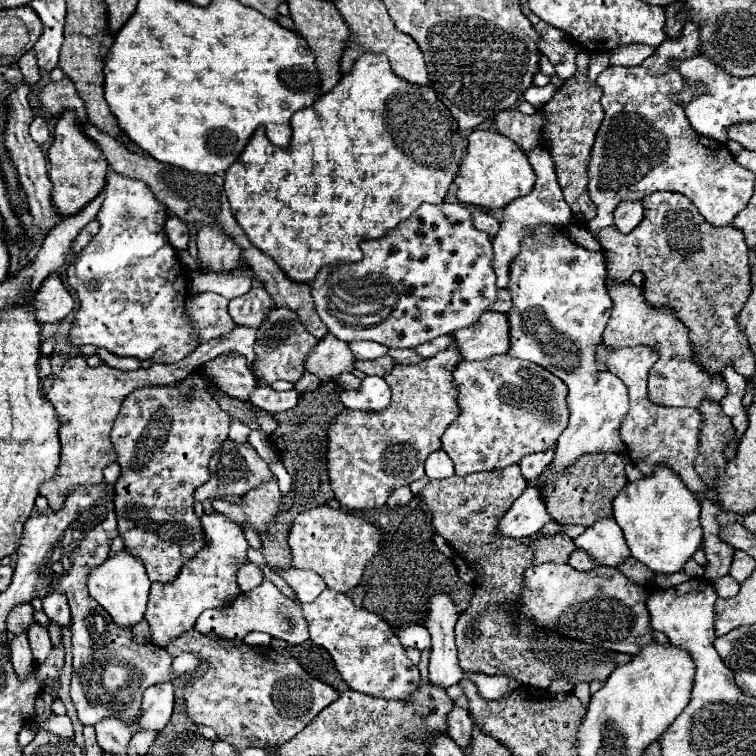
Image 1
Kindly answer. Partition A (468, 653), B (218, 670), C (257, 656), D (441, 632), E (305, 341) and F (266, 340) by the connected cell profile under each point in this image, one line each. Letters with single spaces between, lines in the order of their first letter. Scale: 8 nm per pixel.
A
B C
D
E F

